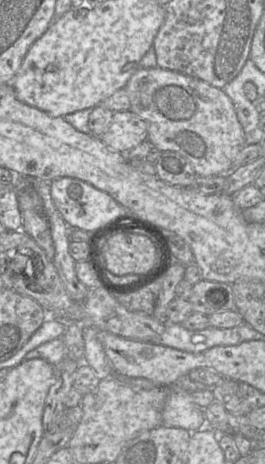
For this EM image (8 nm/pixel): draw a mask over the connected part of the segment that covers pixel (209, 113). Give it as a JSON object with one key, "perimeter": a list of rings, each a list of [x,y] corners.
{"perimeter":[[[139,68],[124,87],[130,100],[129,111],[147,123],[148,139],[158,151],[173,151],[185,157],[198,177],[226,175],[232,162],[246,145],[243,128],[237,118],[232,100],[220,88],[177,71]]]}

